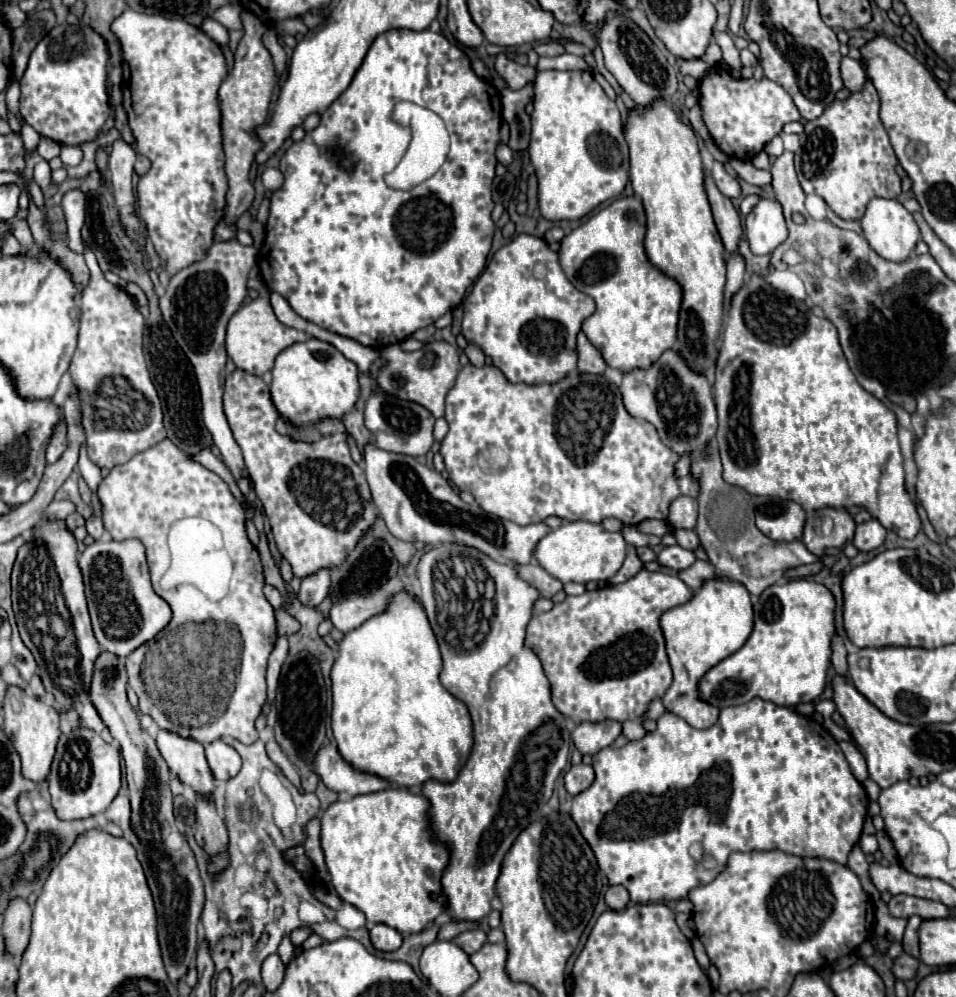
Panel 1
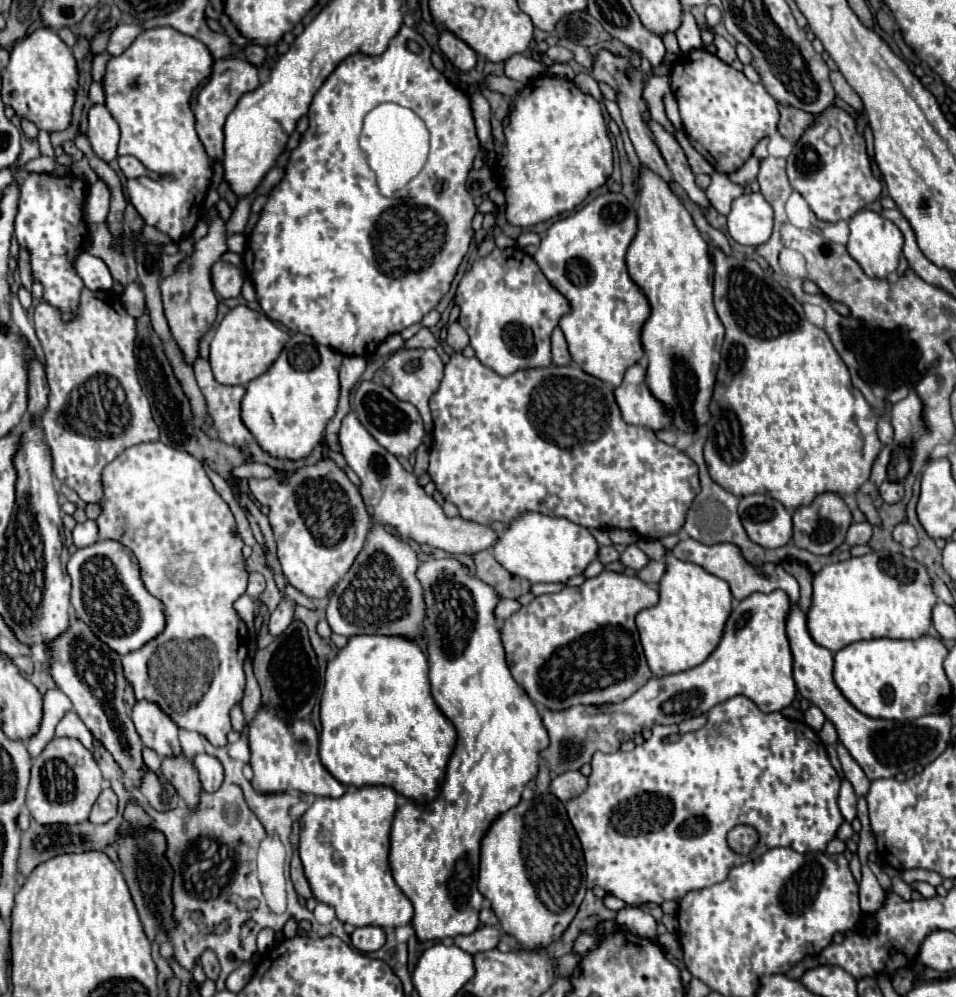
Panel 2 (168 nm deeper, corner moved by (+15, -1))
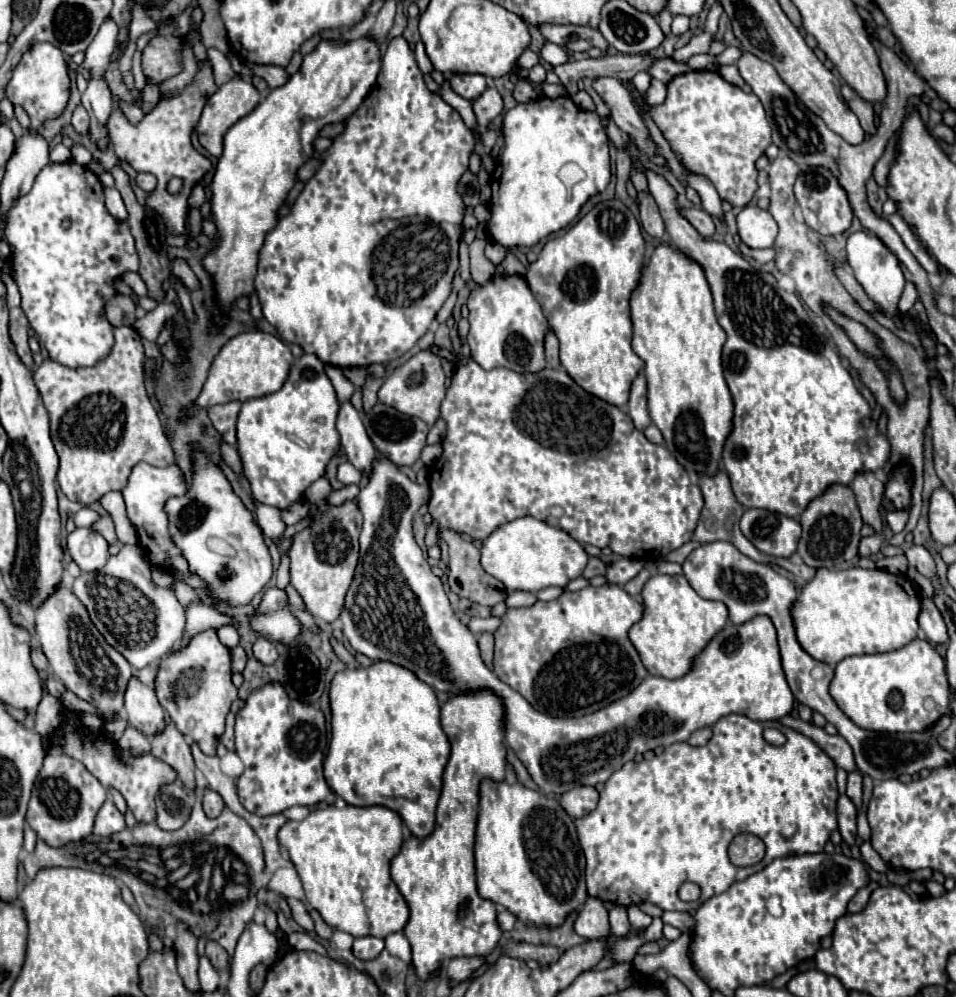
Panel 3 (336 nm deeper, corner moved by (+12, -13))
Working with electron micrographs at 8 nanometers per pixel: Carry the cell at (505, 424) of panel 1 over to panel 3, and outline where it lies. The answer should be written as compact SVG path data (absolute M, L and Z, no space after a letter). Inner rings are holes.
M468 358L466 364L456 366L454 376L452 376L452 384L446 392L440 412L448 424L448 430L446 430L446 438L442 440L444 452L436 460L434 468L430 470L430 502L428 502L430 516L440 524L440 528L450 528L454 532L466 532L474 540L484 540L484 538L488 538L488 534L492 530L496 530L496 526L502 526L504 522L512 522L522 516L532 516L532 518L538 518L554 528L564 530L580 544L594 544L598 548L612 548L620 556L638 558L638 560L660 560L668 552L686 544L694 534L704 500L702 500L700 488L690 482L686 470L676 462L676 458L672 458L672 454L666 450L666 446L652 444L640 430L636 430L632 418L628 418L626 412L622 412L620 408L606 404L604 400L582 390L562 368L542 368L540 372L520 374L520 372L514 372L508 368L484 370L478 362Z

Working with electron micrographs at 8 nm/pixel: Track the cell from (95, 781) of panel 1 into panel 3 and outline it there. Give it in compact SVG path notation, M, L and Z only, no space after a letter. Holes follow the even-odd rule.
M52 752L44 758L44 766L34 782L26 822L48 846L60 848L68 842L78 842L92 834L96 812L104 800L106 788L86 770L82 762L76 762L74 758L68 758L60 752Z

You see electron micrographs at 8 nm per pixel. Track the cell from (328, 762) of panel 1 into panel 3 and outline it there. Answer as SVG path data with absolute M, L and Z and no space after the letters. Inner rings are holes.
M268 682L252 690L244 708L236 714L236 754L244 762L244 774L238 778L238 796L248 812L258 816L280 814L290 806L314 806L320 802L332 804L334 794L322 776L326 738L326 718L318 704L292 700L280 682Z

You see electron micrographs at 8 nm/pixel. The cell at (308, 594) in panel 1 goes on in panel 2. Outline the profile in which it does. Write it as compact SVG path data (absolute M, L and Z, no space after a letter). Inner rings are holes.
M283 596L283 598L281 598L279 606L275 608L275 612L271 614L269 624L267 624L267 628L269 628L271 634L281 634L281 632L283 632L283 630L293 622L295 606L297 606L297 602L291 600L289 596Z

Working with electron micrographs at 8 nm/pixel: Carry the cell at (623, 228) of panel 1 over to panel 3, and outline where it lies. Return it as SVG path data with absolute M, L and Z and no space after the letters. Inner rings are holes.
M616 198L596 204L584 218L580 218L564 236L548 240L534 264L526 272L526 282L542 304L550 328L560 340L560 364L570 378L588 394L602 398L608 404L624 408L628 402L630 384L644 368L644 360L632 350L632 320L630 294L640 282L646 264L646 246L634 214Z

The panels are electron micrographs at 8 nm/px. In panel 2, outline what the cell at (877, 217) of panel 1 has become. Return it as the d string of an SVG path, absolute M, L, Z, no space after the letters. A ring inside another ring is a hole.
M859 210L851 220L849 220L849 242L847 250L849 254L859 262L859 266L865 270L867 276L871 278L887 278L887 274L897 270L899 256L901 256L901 246L903 246L903 234L897 230L897 226L883 218L881 214L873 210Z

